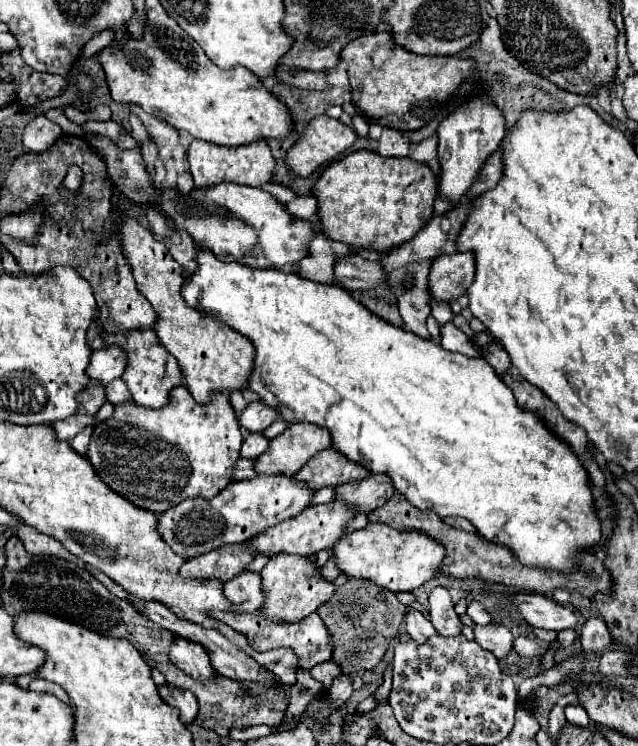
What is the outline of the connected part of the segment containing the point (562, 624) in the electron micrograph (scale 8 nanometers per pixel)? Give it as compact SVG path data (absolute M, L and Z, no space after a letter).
M519 593L515 595L515 605L525 617L525 621L533 627L541 629L571 629L579 623L573 607L559 605L557 601L537 595L537 593Z

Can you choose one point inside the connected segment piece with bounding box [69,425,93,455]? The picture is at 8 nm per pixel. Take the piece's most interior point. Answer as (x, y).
(79, 442)

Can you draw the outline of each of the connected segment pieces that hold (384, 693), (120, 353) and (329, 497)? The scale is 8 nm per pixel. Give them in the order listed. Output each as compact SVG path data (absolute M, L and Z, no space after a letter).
M387 667L387 671L385 671L385 677L383 677L383 683L379 685L379 689L377 689L377 699L379 699L379 703L383 701L383 699L387 699L389 697L389 691L391 691L391 669Z
M109 345L103 349L93 351L87 375L103 385L111 383L113 379L119 379L123 375L123 369L127 367L127 353L121 347Z
M327 485L327 487L323 487L323 489L319 489L317 491L317 497L311 501L313 505L315 503L329 503L329 501L333 501L335 499L335 485Z

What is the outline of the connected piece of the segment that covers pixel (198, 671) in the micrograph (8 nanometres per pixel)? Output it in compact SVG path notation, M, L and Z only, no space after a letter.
M177 637L171 645L171 663L199 681L217 677L217 671L209 661L209 651L203 645L183 637Z

